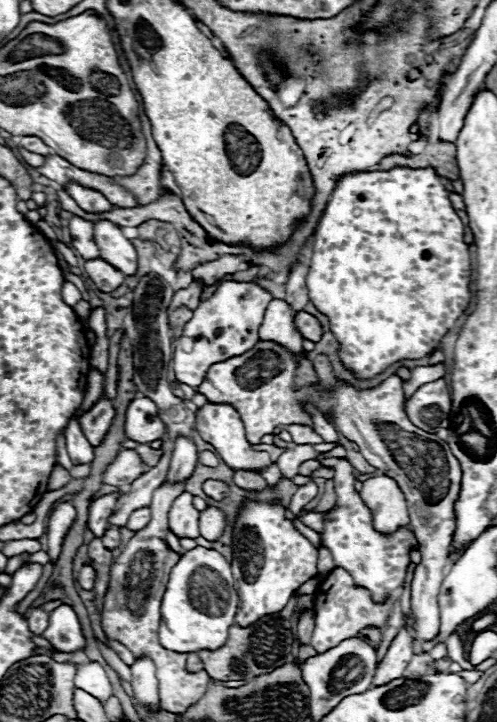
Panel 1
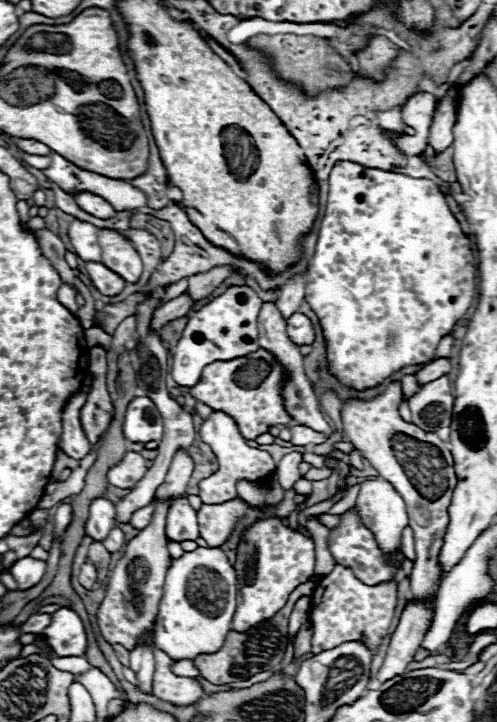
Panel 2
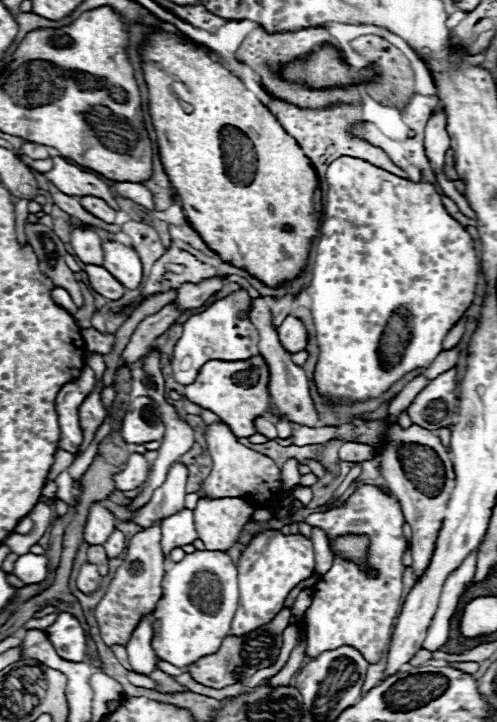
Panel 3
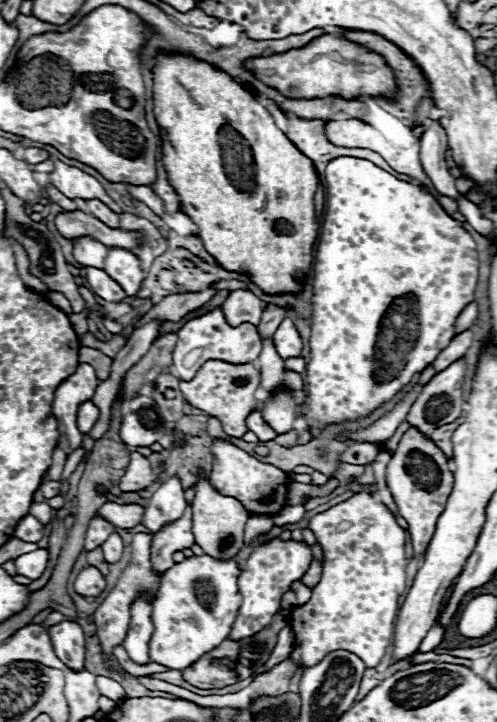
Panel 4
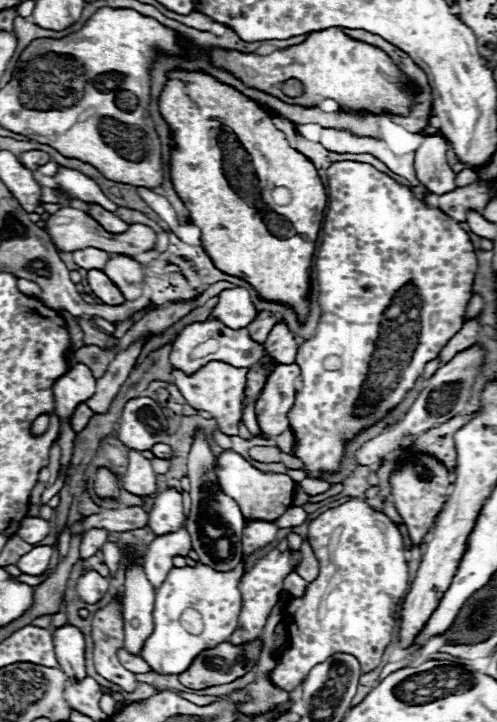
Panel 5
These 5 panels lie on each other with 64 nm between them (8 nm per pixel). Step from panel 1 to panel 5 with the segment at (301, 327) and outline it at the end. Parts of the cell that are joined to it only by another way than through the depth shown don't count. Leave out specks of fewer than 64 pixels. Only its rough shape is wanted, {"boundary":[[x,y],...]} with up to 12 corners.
{"boundary":[[276,324],[262,346],[276,366],[292,364],[296,342]]}

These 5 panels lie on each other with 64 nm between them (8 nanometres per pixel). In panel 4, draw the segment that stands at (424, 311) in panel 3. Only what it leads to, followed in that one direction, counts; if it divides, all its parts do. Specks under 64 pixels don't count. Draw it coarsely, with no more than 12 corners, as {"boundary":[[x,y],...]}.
{"boundary":[[326,166],[312,436],[454,338],[476,242],[424,188]]}

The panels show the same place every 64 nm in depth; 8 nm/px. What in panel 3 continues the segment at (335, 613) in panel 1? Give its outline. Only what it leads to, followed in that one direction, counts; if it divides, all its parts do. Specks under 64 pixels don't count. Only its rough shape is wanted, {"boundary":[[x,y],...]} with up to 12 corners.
{"boundary":[[360,486],[306,524],[368,536],[366,574],[334,554],[298,628],[306,656],[376,664],[402,602],[400,504]]}

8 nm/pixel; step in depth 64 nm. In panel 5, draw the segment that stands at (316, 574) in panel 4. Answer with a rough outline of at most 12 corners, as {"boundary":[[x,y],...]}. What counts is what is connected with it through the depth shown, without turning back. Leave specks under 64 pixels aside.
{"boundary":[[308,540],[300,546],[300,578],[306,582],[318,576],[318,560]]}

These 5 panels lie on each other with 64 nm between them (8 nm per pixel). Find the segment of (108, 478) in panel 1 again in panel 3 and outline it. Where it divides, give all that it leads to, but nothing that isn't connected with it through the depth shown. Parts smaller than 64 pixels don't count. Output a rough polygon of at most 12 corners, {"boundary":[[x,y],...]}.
{"boundary":[[130,454],[126,468],[114,476],[118,490],[136,490],[146,482],[150,464]]}

